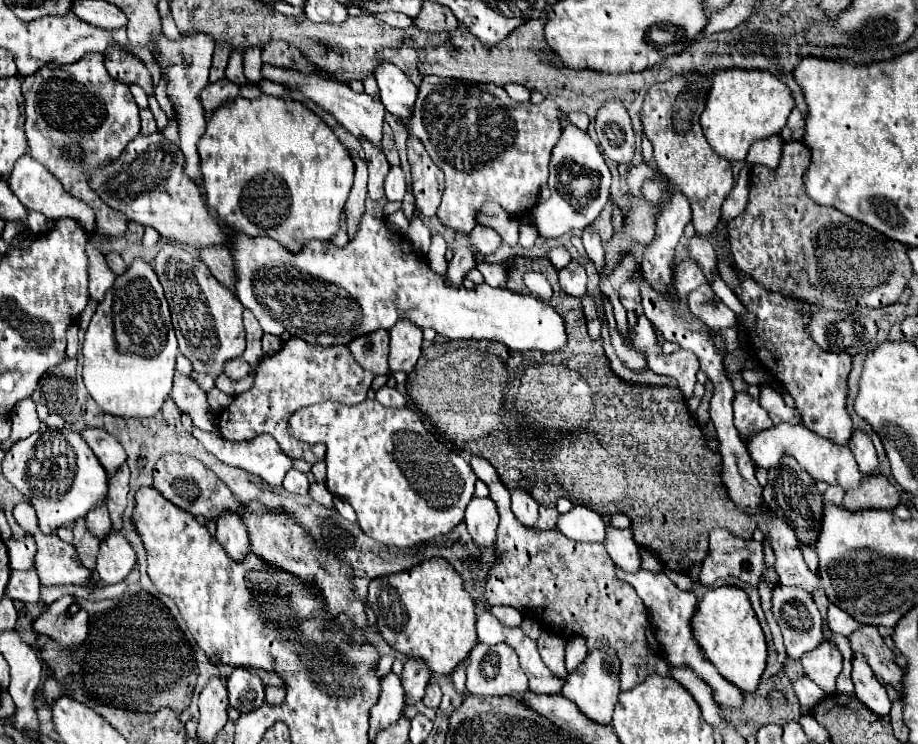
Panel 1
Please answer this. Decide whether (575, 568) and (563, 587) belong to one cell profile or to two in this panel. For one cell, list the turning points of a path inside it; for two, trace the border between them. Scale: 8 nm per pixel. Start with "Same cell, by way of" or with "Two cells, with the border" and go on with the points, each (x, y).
Same cell, by way of (571, 579)

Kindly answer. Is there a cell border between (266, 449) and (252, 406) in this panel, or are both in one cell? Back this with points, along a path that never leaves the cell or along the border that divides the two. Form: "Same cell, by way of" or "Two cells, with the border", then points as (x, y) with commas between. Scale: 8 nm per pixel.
Two cells, with the border (243, 441), (254, 439), (257, 435), (272, 435), (272, 438), (275, 438), (279, 447), (283, 450), (283, 453), (286, 453)

